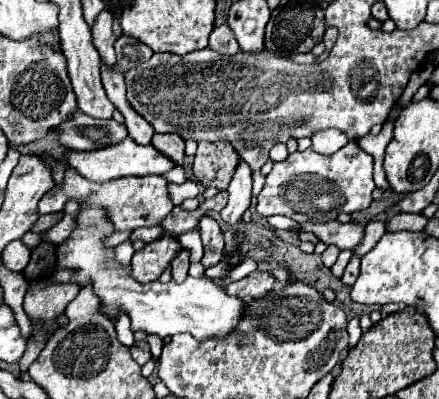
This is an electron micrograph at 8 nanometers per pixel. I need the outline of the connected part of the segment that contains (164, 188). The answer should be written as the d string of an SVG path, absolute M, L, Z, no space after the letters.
M66 167L64 171L64 181L62 185L56 185L52 187L40 201L38 205L38 211L40 215L44 213L54 213L54 211L64 211L66 203L74 199L74 201L88 201L92 207L100 207L106 211L106 217L112 221L114 229L116 231L132 231L132 229L138 229L138 227L154 227L154 225L160 225L162 219L174 209L174 203L170 199L170 193L168 193L168 181L162 177L162 175L148 175L148 177L126 177L126 179L112 179L110 183L90 183L88 179L82 179L82 175L78 175L78 171Z

